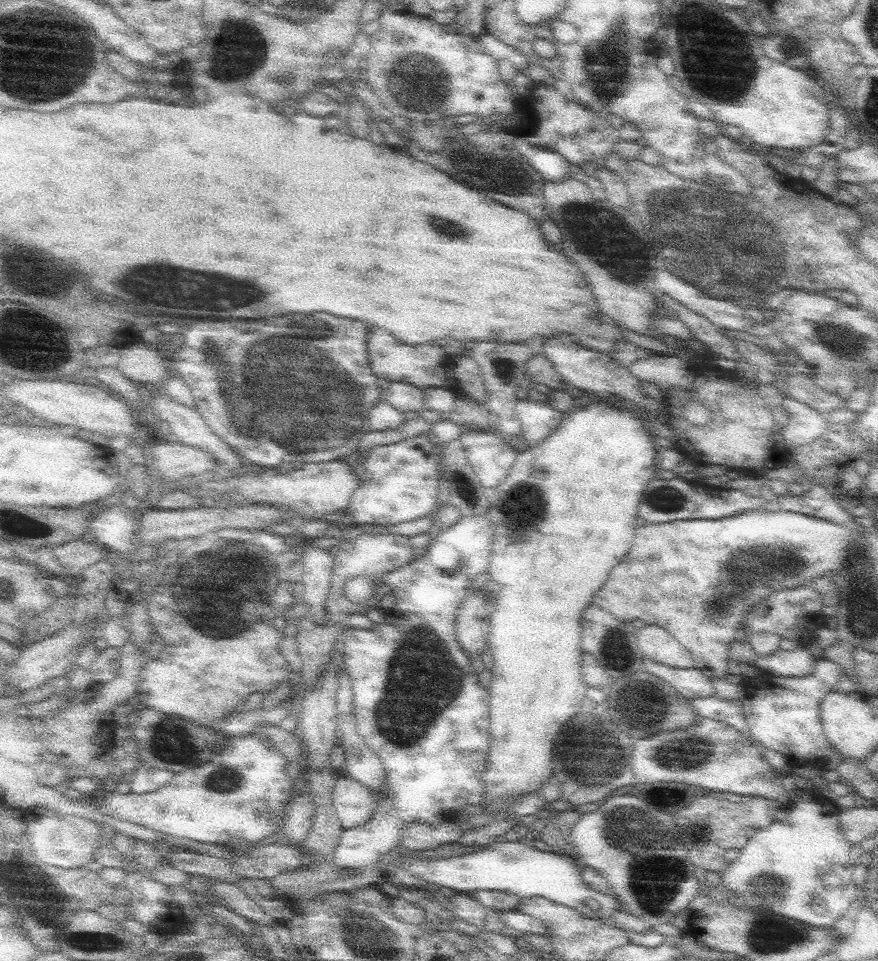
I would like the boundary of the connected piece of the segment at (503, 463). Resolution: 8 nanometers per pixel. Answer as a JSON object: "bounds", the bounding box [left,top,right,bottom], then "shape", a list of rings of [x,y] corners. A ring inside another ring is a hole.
{"bounds":[459,430,519,488],"shape":[[[463,430],[459,438],[473,471],[484,488],[496,488],[509,475],[519,455],[496,430]]]}

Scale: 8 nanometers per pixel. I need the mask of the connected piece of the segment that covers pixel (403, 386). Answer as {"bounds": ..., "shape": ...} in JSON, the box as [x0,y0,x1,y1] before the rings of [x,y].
{"bounds":[386,382,425,416],"shape":[[[391,382],[386,384],[386,400],[403,413],[414,416],[425,409],[425,392],[408,382]]]}

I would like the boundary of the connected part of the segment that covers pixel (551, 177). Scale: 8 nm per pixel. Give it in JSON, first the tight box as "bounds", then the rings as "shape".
{"bounds":[510,132,570,182],"shape":[[[522,132],[510,136],[518,151],[543,176],[545,182],[562,182],[570,177],[570,162],[559,152],[532,146]]]}

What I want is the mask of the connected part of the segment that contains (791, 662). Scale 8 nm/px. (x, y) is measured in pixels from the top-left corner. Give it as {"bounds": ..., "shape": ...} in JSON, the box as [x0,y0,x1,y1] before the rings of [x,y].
{"bounds":[754,648,818,678],"shape":[[[779,648],[770,656],[758,656],[754,666],[759,672],[770,673],[774,677],[804,678],[816,669],[818,660],[808,648],[786,651]]]}

